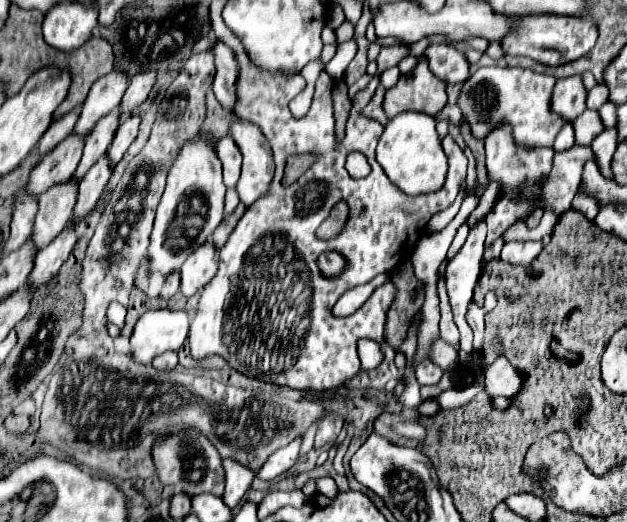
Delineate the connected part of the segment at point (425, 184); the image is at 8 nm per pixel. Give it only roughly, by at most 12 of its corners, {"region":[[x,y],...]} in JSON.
{"region":[[401,112],[377,162],[409,196],[445,184],[435,118]]}

